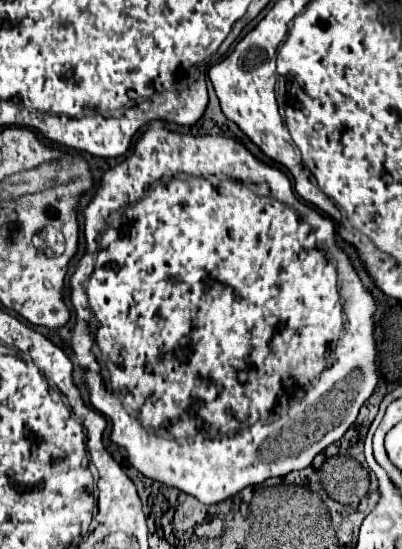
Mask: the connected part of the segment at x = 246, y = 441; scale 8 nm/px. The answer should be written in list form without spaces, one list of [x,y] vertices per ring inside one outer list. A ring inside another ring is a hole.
[[[149,123],[149,129],[133,147],[131,157],[127,157],[121,165],[113,167],[103,175],[101,187],[97,189],[91,203],[85,207],[83,215],[85,239],[89,247],[87,255],[79,263],[77,273],[69,280],[70,302],[76,313],[71,347],[75,356],[74,361],[84,370],[87,377],[91,405],[113,421],[111,441],[129,453],[129,461],[137,471],[141,471],[149,479],[177,487],[183,493],[197,497],[205,505],[213,505],[229,497],[235,497],[247,485],[263,483],[269,477],[283,477],[291,471],[309,467],[317,453],[321,453],[331,443],[339,441],[343,433],[355,423],[361,405],[369,399],[377,385],[375,369],[377,351],[373,343],[375,301],[371,293],[363,287],[361,279],[355,275],[355,269],[349,263],[347,255],[343,255],[343,251],[335,245],[333,221],[301,203],[293,195],[291,183],[285,173],[261,163],[241,143],[233,141],[231,137],[179,135],[175,131],[167,131],[161,123]],[[337,273],[341,273],[343,295],[339,293]],[[341,301],[345,301],[345,325]],[[94,344],[101,353],[99,357],[93,355]]]

